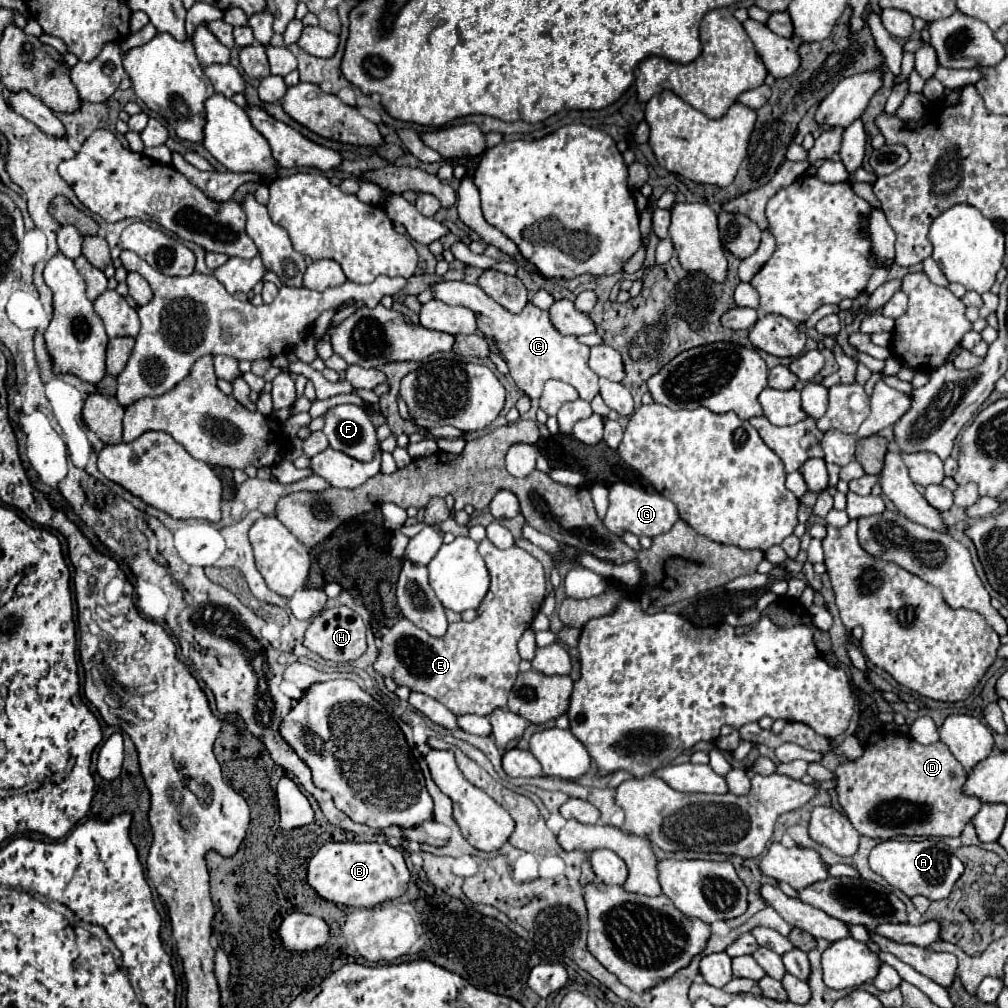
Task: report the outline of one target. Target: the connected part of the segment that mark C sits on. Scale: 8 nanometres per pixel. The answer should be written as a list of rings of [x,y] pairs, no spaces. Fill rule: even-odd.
[[[466,281],[436,283],[432,285],[432,291],[434,297],[444,301],[446,305],[462,305],[476,313],[478,329],[486,339],[494,341],[496,349],[508,365],[509,375],[518,385],[518,389],[526,393],[530,399],[540,397],[542,385],[548,379],[570,383],[584,401],[592,401],[598,395],[598,375],[588,367],[590,347],[582,345],[576,337],[564,337],[562,333],[558,333],[556,327],[550,323],[548,311],[542,311],[528,303],[520,313],[512,315],[490,295],[486,295],[478,285],[470,285]]]

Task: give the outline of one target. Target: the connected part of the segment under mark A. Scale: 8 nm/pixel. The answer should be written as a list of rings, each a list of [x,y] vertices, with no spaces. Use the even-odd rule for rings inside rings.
[[[888,839],[888,841],[882,841],[870,853],[870,869],[874,873],[882,875],[888,881],[888,885],[900,889],[906,897],[924,895],[930,901],[946,899],[950,895],[954,883],[964,873],[962,861],[940,839],[924,839],[924,841]]]

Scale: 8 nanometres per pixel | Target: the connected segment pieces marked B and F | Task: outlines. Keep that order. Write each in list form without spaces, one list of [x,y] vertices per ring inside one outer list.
[[[326,843],[324,847],[320,847],[320,851],[312,857],[308,865],[308,883],[318,891],[318,895],[328,901],[350,907],[374,907],[382,901],[396,899],[404,895],[408,881],[410,881],[410,871],[404,863],[402,853],[390,847],[388,843]]]
[[[338,405],[330,409],[322,431],[326,433],[332,449],[346,453],[360,463],[368,463],[376,457],[376,427],[372,427],[372,421],[362,407]]]

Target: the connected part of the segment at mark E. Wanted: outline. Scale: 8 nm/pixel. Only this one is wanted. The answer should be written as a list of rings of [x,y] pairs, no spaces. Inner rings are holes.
[[[488,539],[478,545],[478,551],[490,573],[490,589],[476,609],[476,619],[450,623],[446,635],[438,639],[404,617],[382,635],[382,649],[374,663],[382,677],[392,677],[396,685],[440,701],[454,715],[490,715],[494,709],[506,707],[508,693],[518,677],[516,643],[530,629],[546,597],[542,563],[528,551],[516,545],[502,551]]]

